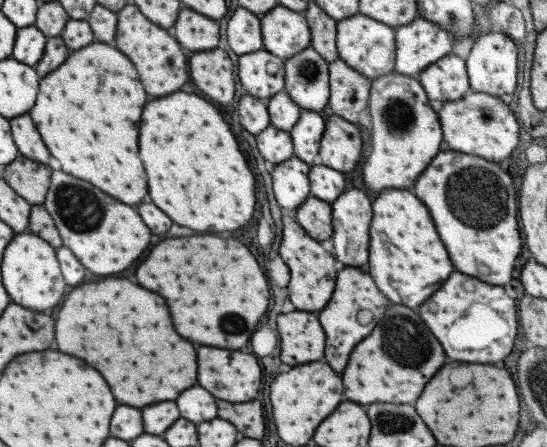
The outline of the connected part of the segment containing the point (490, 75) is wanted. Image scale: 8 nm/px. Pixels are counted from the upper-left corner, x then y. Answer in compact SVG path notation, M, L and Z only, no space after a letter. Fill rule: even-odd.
M498 31L480 35L473 41L466 57L465 73L472 92L482 92L497 98L504 93L512 93L516 89L516 73L518 73L516 45L512 39Z

